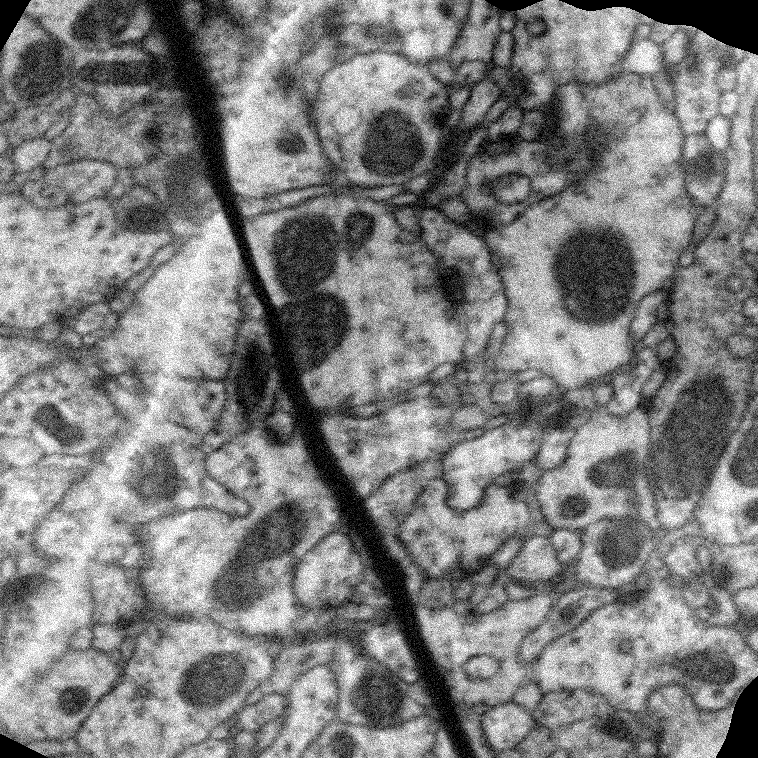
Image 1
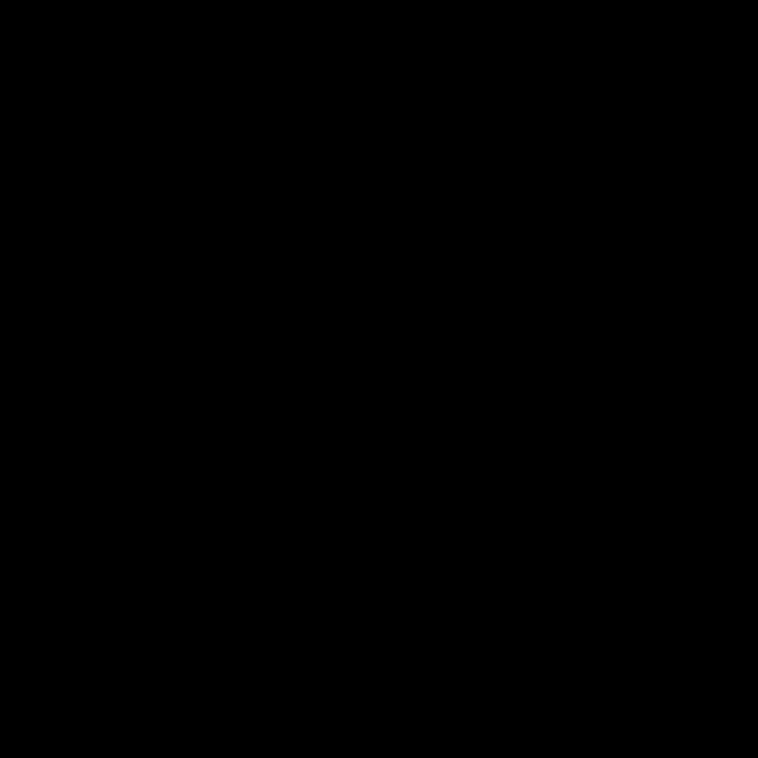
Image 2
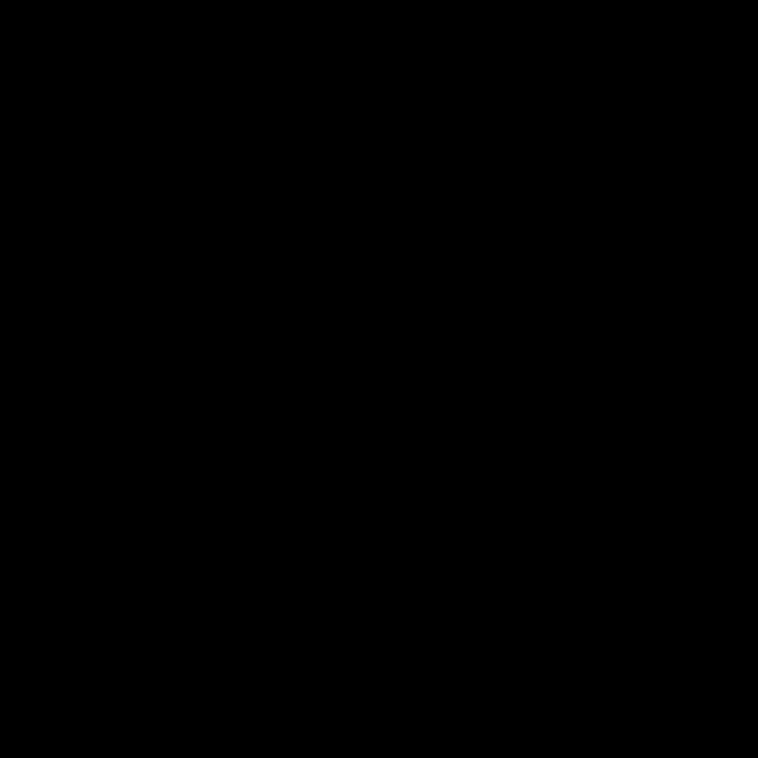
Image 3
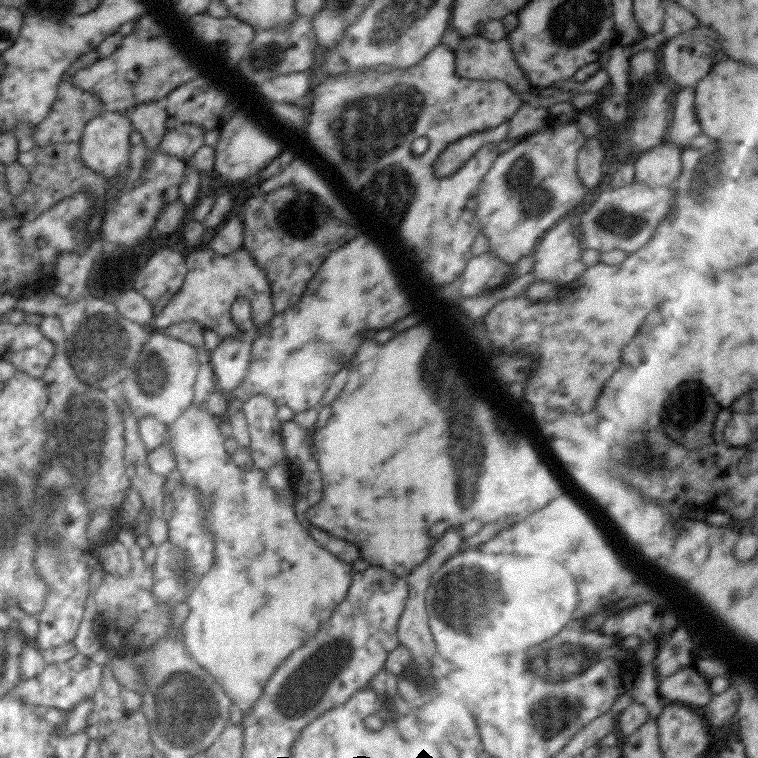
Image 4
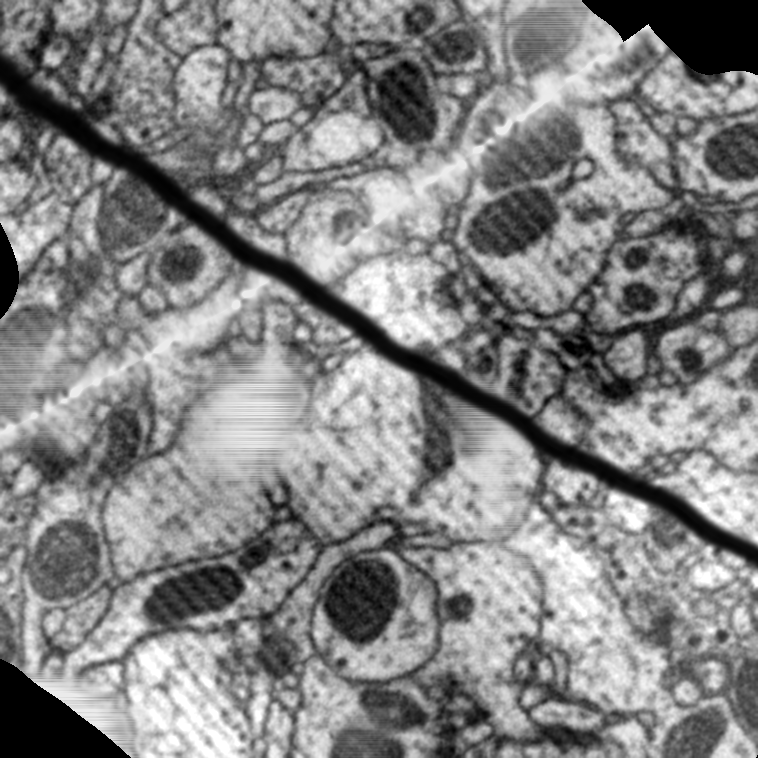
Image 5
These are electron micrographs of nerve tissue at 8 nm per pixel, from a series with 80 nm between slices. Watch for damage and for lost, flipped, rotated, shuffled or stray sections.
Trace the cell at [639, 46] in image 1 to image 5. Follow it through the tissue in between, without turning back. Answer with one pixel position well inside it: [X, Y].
[105, 679]

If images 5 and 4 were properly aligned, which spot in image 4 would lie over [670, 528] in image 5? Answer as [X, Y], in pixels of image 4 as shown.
[691, 411]

